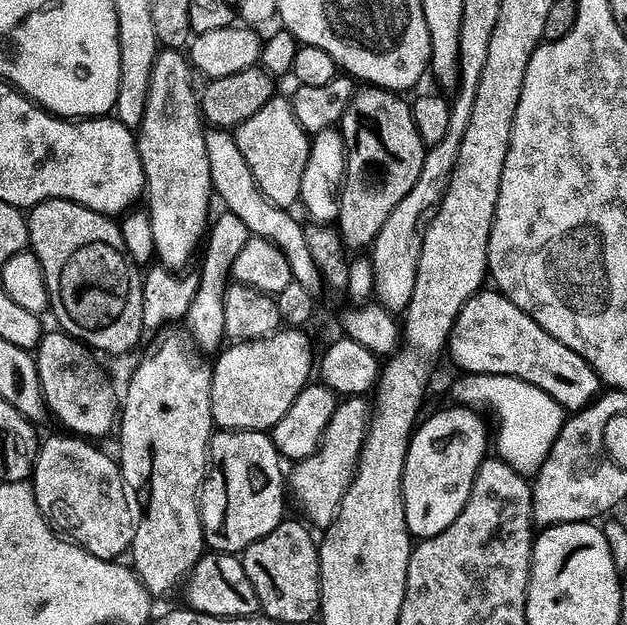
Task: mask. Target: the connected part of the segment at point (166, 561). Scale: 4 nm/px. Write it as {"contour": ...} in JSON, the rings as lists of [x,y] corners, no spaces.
{"contour":[[[166,341],[138,370],[134,373],[134,378],[130,381],[130,390],[124,393],[124,408],[120,413],[120,433],[122,429],[122,457],[120,464],[122,466],[122,478],[126,480],[127,490],[132,494],[136,502],[136,509],[140,516],[136,521],[134,530],[134,548],[132,550],[132,568],[137,573],[143,585],[146,586],[151,595],[161,599],[173,585],[179,585],[194,571],[198,562],[202,560],[208,549],[208,538],[206,535],[206,526],[202,524],[202,511],[200,500],[198,501],[198,492],[203,492],[204,486],[208,480],[206,474],[206,465],[211,464],[210,441],[216,432],[216,422],[214,420],[214,408],[210,402],[210,386],[212,384],[212,373],[209,368],[201,369],[194,362],[192,354],[186,350],[186,345],[182,341]]]}

